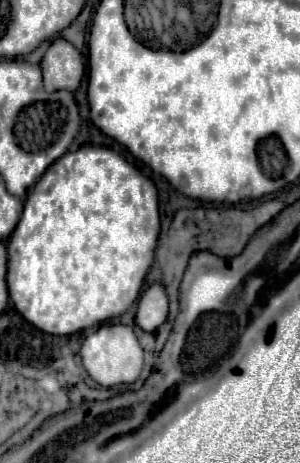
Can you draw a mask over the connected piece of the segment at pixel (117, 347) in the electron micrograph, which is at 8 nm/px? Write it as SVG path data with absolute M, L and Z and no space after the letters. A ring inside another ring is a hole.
M106 324L100 326L94 334L90 334L80 348L82 364L92 380L100 386L114 386L114 384L130 384L134 382L144 366L144 352L138 344L138 338L130 326L124 324Z

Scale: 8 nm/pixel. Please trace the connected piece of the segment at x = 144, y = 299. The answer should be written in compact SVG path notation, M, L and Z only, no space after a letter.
M152 284L140 296L136 310L136 324L144 332L156 332L160 324L164 324L168 316L168 298L162 284Z

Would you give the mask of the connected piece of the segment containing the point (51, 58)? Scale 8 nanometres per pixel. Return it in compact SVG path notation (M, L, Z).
M58 38L42 58L40 68L46 92L56 90L74 92L84 76L84 58L68 40Z

